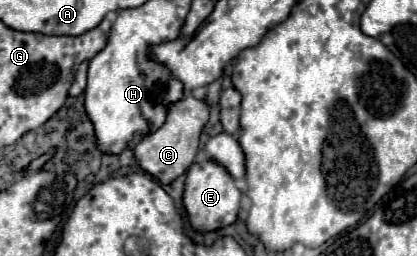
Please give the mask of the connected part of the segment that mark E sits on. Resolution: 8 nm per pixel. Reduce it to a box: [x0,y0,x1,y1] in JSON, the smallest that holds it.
[183,161,241,233]

